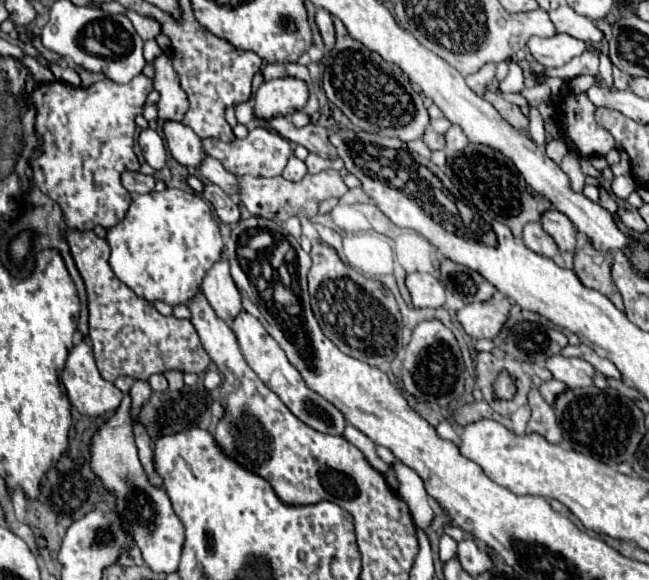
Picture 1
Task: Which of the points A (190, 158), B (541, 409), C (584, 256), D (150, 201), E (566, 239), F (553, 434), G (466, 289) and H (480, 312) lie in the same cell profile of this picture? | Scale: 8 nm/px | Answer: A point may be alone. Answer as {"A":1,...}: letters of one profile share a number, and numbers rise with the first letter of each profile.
{"A":1,"B":2,"C":3,"D":4,"E":5,"F":2,"G":6,"H":7}

